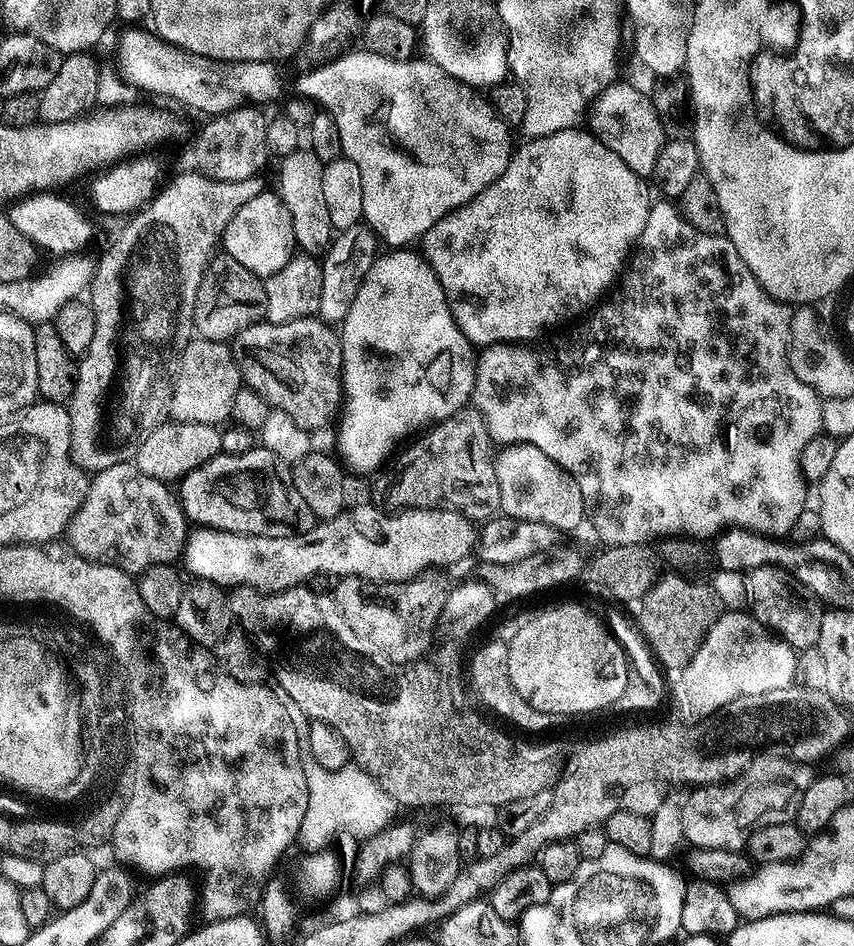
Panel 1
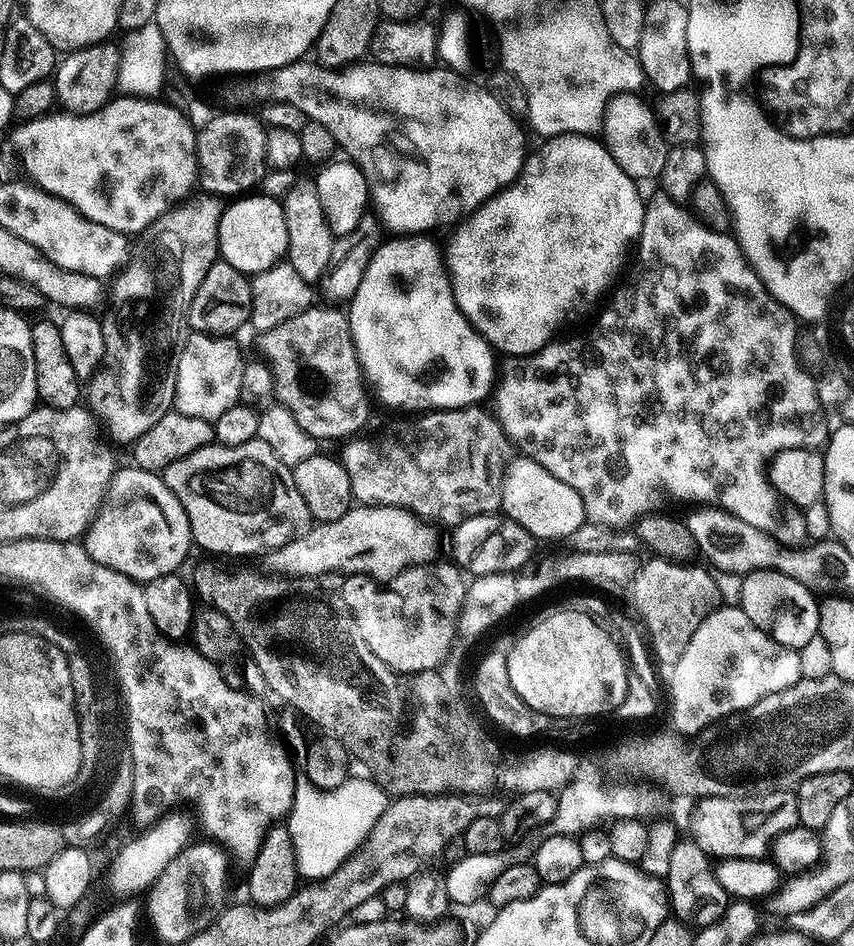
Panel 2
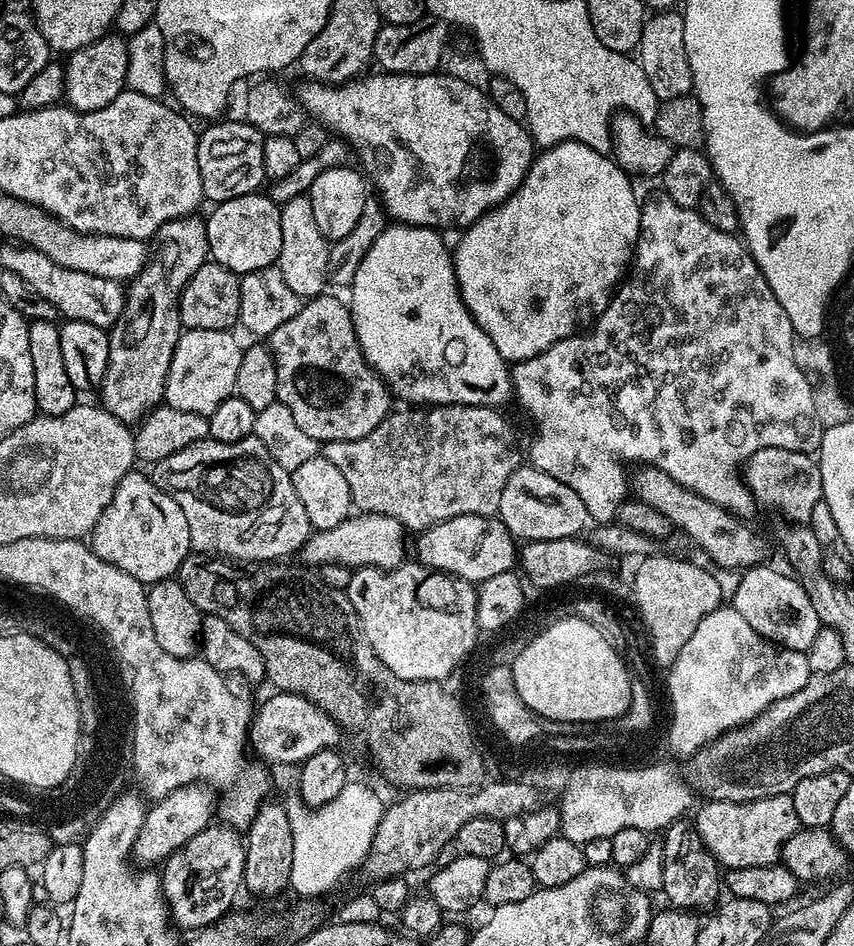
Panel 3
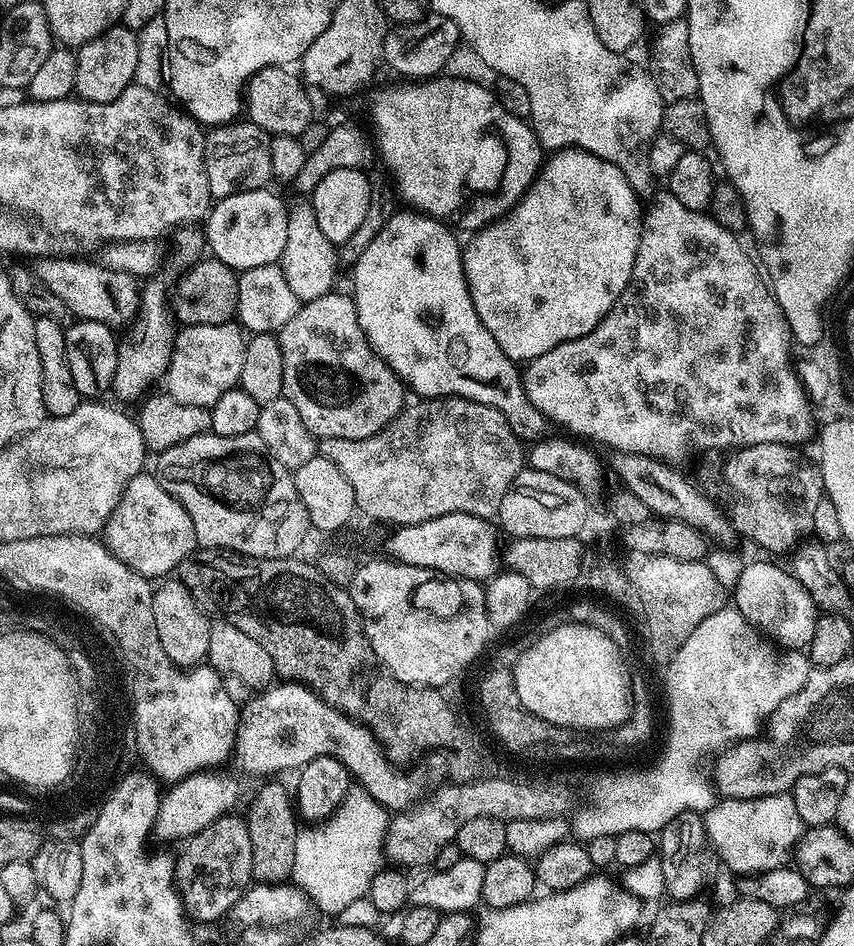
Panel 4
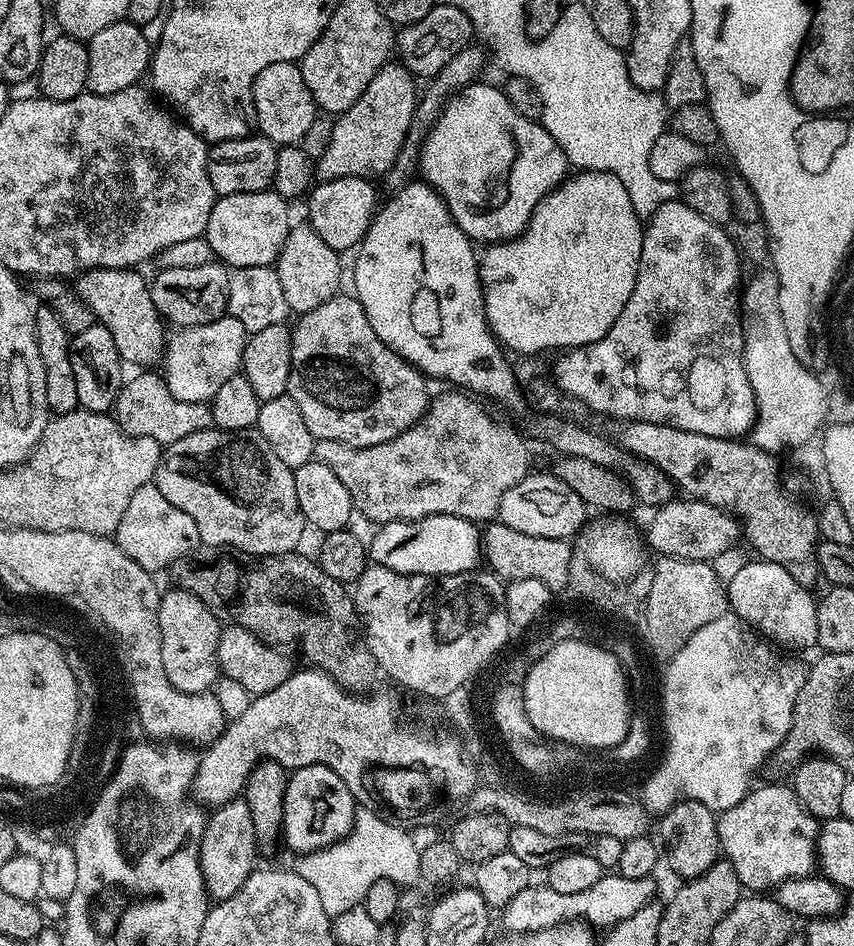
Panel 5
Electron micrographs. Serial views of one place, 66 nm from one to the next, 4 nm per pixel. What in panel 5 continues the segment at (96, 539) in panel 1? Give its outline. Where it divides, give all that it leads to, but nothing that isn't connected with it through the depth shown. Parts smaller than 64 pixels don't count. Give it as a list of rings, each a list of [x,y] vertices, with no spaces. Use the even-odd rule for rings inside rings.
[[[155,483],[143,484],[134,498],[130,498],[130,506],[126,506],[126,514],[122,514],[122,522],[118,522],[114,533],[116,544],[126,554],[126,558],[134,558],[138,566],[142,566],[147,572],[159,574],[160,571],[171,569],[172,563],[181,560],[184,556],[190,556],[201,547],[198,526],[194,526],[194,518],[190,514],[185,514],[183,510],[178,510],[170,506],[170,501],[162,495],[162,490],[158,490]]]

